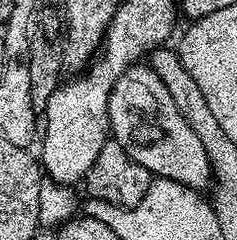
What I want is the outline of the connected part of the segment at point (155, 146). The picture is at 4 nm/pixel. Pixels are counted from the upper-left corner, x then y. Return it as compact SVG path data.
M149 65L132 66L118 78L110 93L108 113L112 138L122 146L124 153L128 153L128 157L132 157L132 161L144 165L144 169L148 169L151 176L171 179L180 185L195 189L211 186L208 153L204 153L204 145L200 145L200 137L196 137L196 133L192 133L192 125L188 125L188 121L180 117L180 109L176 109L176 101L172 101L172 93L168 93L164 81L160 81L158 74Z

